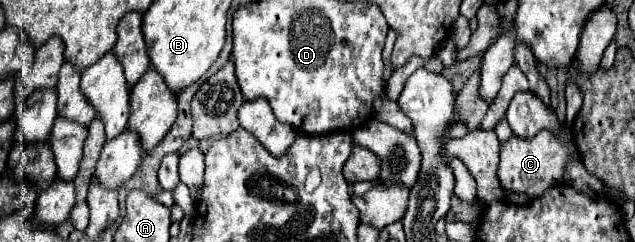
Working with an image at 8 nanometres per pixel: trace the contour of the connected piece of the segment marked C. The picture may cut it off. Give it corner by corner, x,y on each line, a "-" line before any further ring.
562,122
560,132
542,130
532,140
512,136
500,146
500,166
498,166
498,178
502,188
528,194
528,196
540,196
554,184
564,182
564,172
570,160
578,160
580,154
576,152
576,146
572,142
572,132
566,122

